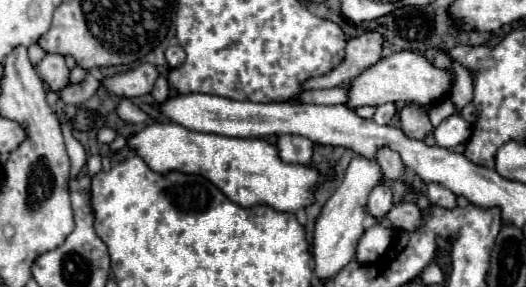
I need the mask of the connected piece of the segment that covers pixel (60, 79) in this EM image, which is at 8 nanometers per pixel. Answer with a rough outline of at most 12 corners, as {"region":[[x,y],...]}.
{"region":[[47,53],[39,77],[59,91],[69,83],[63,55]]}

